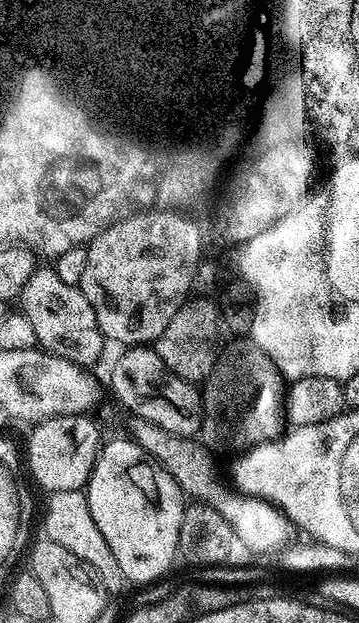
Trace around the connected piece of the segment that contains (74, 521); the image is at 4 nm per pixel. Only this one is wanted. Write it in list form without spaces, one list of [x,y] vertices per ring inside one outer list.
[[[62,490],[53,492],[47,497],[44,504],[44,532],[43,535],[49,540],[58,542],[58,546],[64,546],[74,554],[83,564],[88,565],[94,573],[97,581],[102,585],[105,593],[120,596],[130,588],[128,580],[118,567],[114,554],[110,554],[110,548],[106,546],[106,540],[102,538],[98,528],[94,526],[94,520],[90,518],[88,499],[83,491]]]

